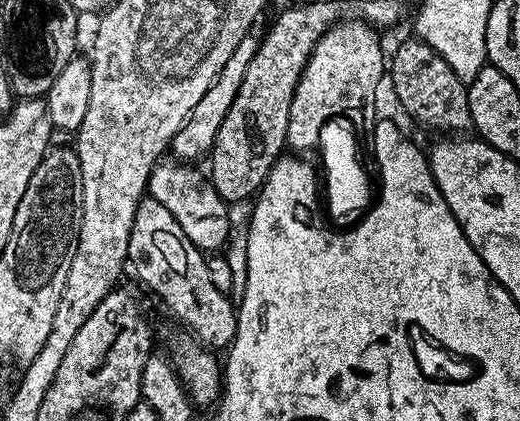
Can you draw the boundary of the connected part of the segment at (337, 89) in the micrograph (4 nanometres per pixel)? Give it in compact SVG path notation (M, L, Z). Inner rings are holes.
M360 17L342 18L328 27L315 45L295 97L291 97L291 117L287 121L286 144L294 152L313 151L320 141L320 130L325 122L344 116L344 111L361 111L370 121L378 118L377 86L387 71L387 51L381 48L378 28Z

